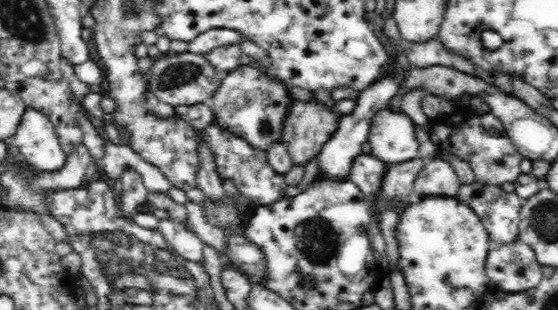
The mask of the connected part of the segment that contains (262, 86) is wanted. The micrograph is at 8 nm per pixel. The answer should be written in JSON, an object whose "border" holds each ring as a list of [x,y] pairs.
{"border":[[[242,66],[224,74],[224,81],[214,98],[212,111],[217,115],[221,124],[249,140],[251,145],[265,150],[270,141],[281,135],[281,118],[284,116],[286,101],[289,101],[289,96],[290,92],[286,87],[279,83],[273,83],[259,66]]]}

